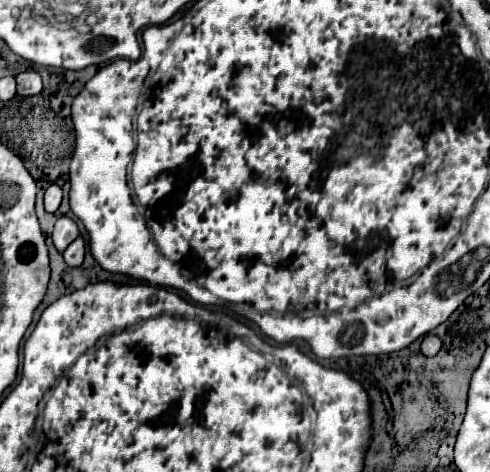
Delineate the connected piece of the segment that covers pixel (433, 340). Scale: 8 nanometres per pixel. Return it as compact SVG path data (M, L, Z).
M426 335L424 341L422 341L422 353L424 353L426 357L432 357L432 355L436 355L436 353L440 351L440 345L442 345L442 341L440 341L438 337Z

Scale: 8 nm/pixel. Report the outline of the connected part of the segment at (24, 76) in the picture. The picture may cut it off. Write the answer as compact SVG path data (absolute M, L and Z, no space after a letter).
M32 69L16 75L16 81L18 81L18 95L38 95L38 93L42 93L42 87L44 87L42 77Z

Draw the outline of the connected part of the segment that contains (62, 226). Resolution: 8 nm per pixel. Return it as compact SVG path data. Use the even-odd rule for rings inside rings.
M60 217L56 221L54 233L52 233L52 241L58 247L58 251L64 251L76 237L78 237L78 225L76 225L76 221L72 221L70 217Z

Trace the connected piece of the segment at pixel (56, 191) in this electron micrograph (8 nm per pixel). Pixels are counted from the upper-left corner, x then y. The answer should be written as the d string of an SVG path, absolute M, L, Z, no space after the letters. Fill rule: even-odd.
M52 183L48 189L46 189L46 195L44 195L44 207L48 213L56 213L56 209L60 207L62 203L62 187Z

